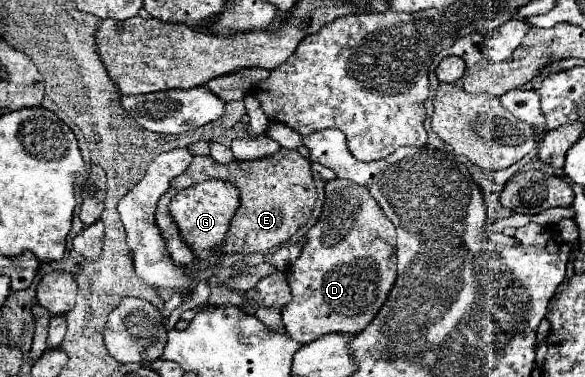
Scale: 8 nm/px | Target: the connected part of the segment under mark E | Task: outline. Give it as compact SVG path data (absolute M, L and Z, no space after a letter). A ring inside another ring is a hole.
M280 148L276 154L266 158L242 160L242 162L234 160L230 164L220 164L210 156L194 156L192 164L180 176L176 176L168 192L160 196L155 215L170 260L180 268L192 264L194 256L192 252L188 254L188 246L184 246L182 238L179 238L179 230L169 213L169 203L172 196L176 196L180 190L210 178L220 178L240 188L240 208L232 218L230 232L226 236L226 246L216 248L225 255L272 250L282 242L286 242L290 236L300 236L303 233L302 226L306 229L306 222L309 224L312 220L312 210L316 204L316 186L310 174L310 162L298 150Z

